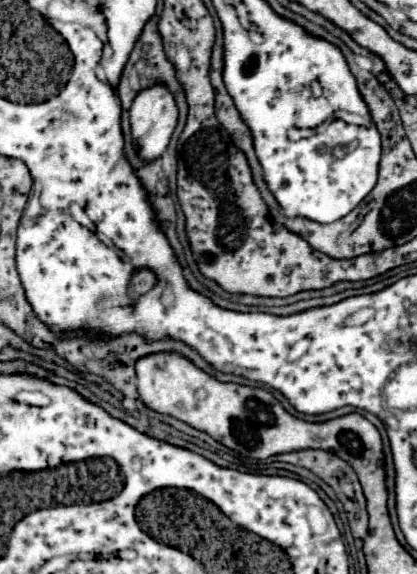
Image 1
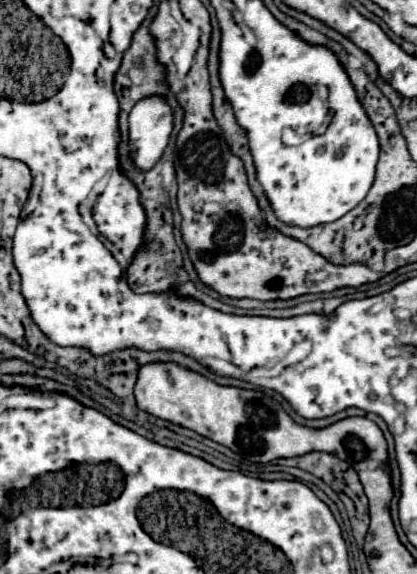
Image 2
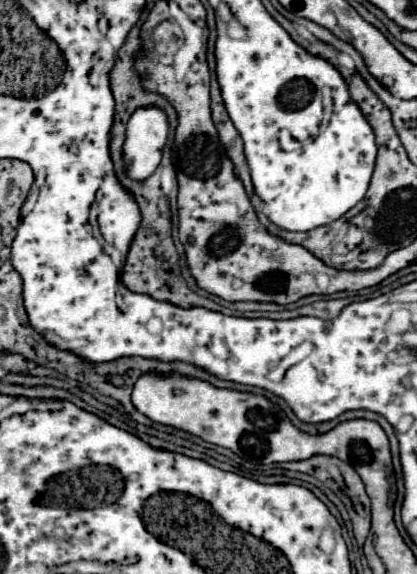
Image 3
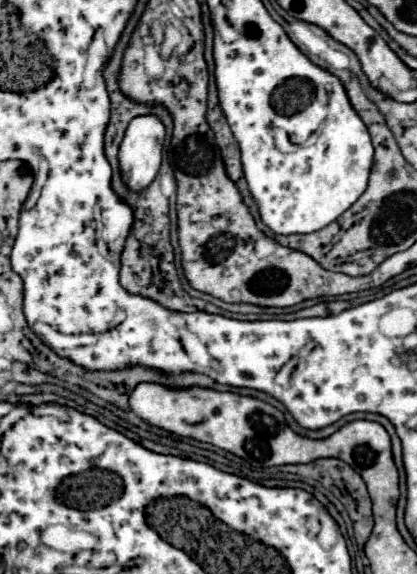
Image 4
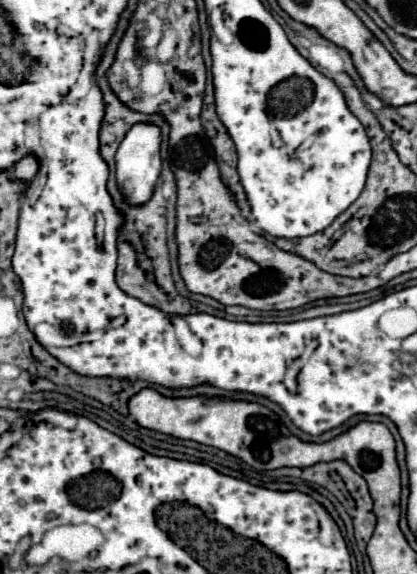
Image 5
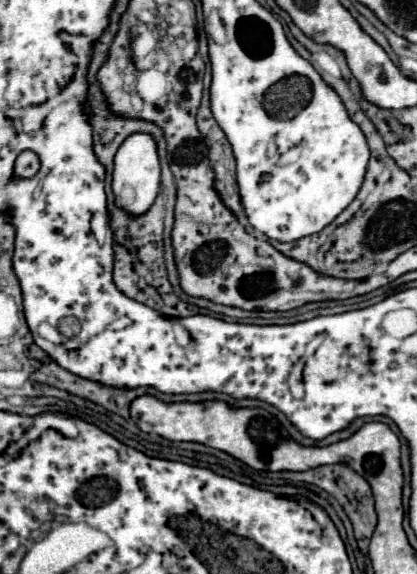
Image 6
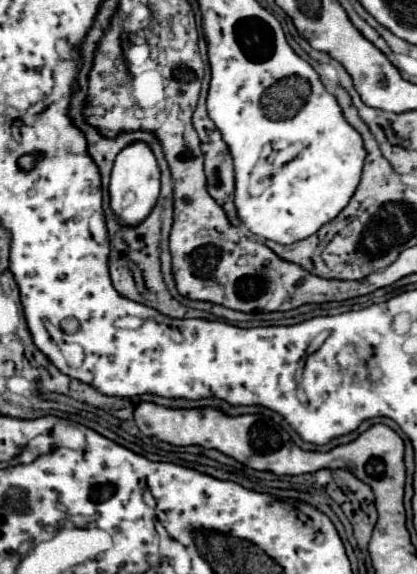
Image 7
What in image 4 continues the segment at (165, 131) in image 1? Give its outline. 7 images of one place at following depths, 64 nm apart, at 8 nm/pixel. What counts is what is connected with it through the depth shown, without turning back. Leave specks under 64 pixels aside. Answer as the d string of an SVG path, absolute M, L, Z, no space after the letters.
M138 116L136 120L132 120L132 124L128 126L128 132L120 144L120 152L118 152L122 180L126 182L126 186L132 192L146 190L152 184L152 180L156 178L156 174L160 170L160 160L162 160L162 144L164 144L164 126L156 116Z

